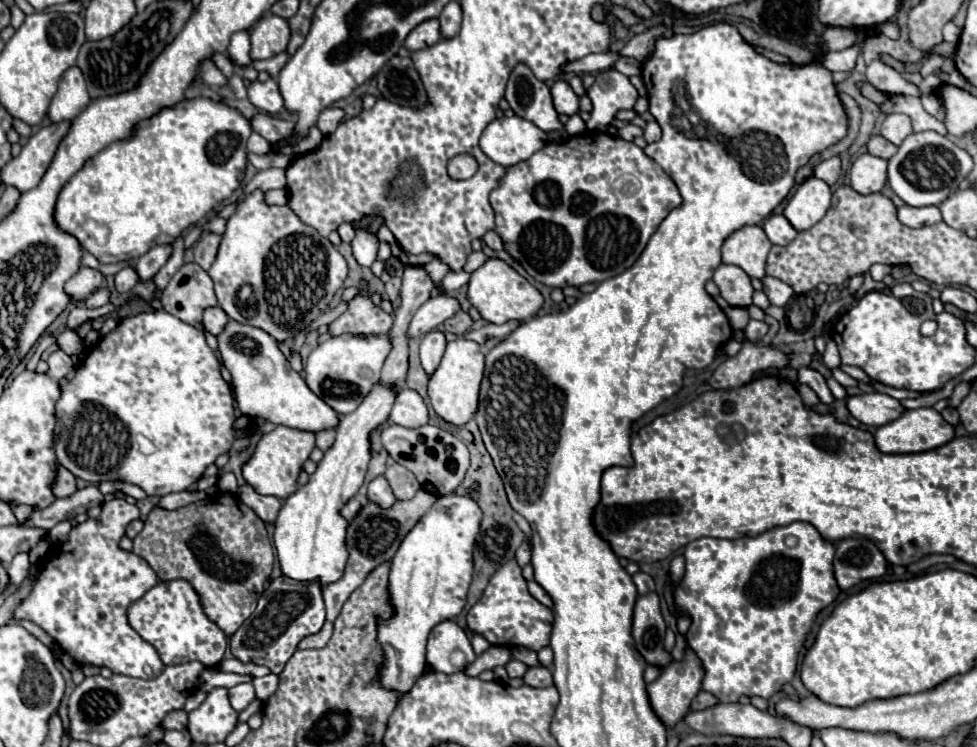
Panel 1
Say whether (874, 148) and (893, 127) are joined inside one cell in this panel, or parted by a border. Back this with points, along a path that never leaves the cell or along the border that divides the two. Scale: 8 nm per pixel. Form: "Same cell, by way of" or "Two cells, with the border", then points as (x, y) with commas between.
Two cells, with the border (877, 133), (879, 135), (882, 135), (886, 140), (888, 140), (889, 143), (892, 143), (894, 144), (894, 146), (898, 147)

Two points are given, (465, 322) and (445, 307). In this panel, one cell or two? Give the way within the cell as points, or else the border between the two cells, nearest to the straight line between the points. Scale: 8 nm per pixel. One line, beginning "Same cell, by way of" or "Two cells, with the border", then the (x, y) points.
Two cells, with the border (441, 328), (444, 325), (444, 322), (446, 322), (446, 320), (452, 319), (454, 316), (456, 316), (458, 312), (461, 311)

